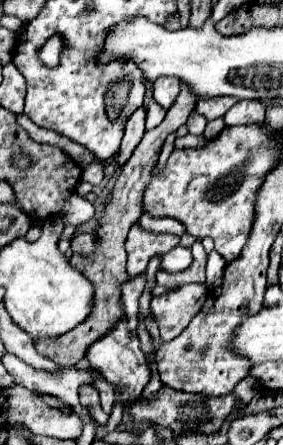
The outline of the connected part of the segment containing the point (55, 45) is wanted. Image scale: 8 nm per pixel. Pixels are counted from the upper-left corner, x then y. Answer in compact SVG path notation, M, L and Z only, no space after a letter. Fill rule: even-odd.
M53 36L47 40L47 44L41 48L41 60L47 64L47 66L55 66L59 62L59 54L61 54L61 48L63 48L63 42L59 36Z

